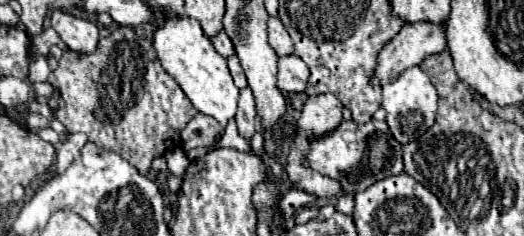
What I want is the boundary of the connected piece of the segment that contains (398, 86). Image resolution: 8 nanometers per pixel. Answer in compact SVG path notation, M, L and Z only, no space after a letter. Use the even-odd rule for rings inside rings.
M418 66L400 72L392 82L384 84L382 90L384 90L382 108L386 110L386 122L390 126L390 132L394 134L394 138L400 144L408 144L408 142L420 138L420 134L424 134L436 120L438 94L436 94L436 88L432 86L430 78Z

